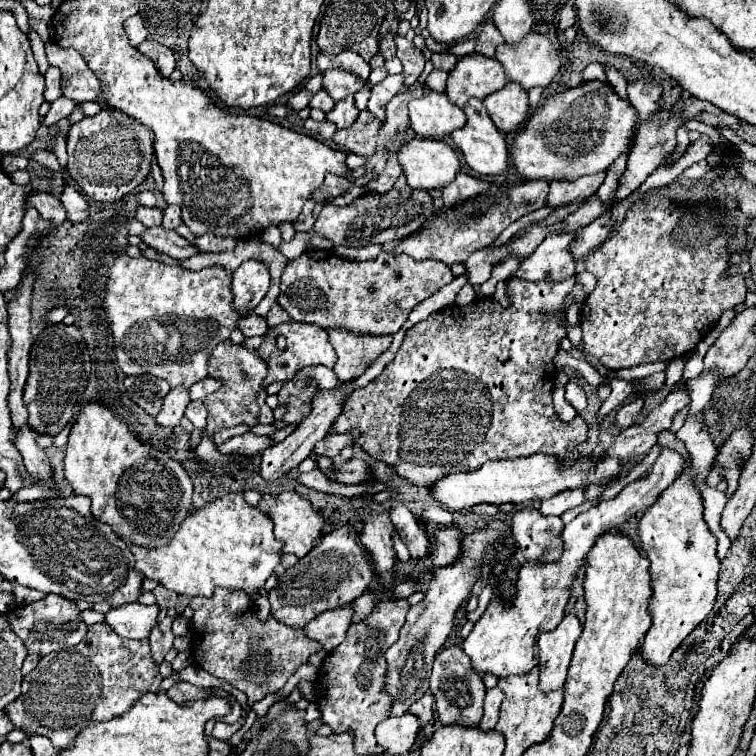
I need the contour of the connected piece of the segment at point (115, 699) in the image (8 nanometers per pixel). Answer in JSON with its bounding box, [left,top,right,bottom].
[5,623,163,751]

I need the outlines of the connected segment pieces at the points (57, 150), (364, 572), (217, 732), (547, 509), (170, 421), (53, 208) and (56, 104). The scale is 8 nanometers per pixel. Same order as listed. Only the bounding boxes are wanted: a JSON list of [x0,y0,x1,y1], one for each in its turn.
[[54,135,68,167],[269,525,373,627],[213,719,243,741],[541,489,585,515],[155,389,189,427],[25,191,65,225],[43,97,77,127]]

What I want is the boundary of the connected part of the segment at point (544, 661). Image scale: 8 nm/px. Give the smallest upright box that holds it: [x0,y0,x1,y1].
[539,615,581,691]

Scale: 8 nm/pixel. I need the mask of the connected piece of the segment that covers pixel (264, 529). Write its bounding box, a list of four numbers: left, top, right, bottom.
[131,493,283,597]

